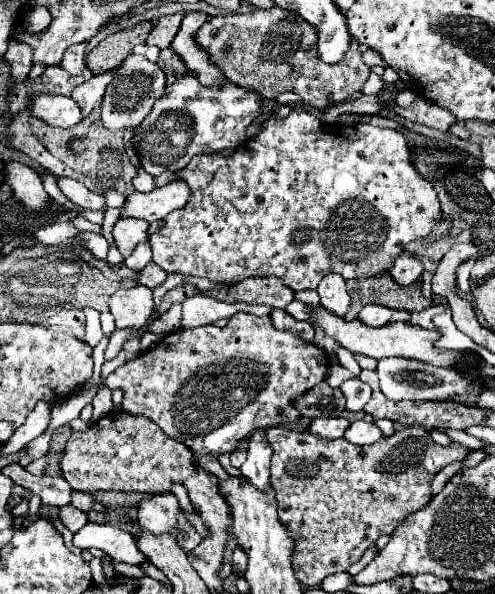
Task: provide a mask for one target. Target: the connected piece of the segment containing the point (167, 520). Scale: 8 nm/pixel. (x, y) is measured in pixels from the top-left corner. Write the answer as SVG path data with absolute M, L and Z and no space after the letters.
M157 494L139 504L139 524L155 536L175 534L175 518L179 516L179 502L173 494Z

